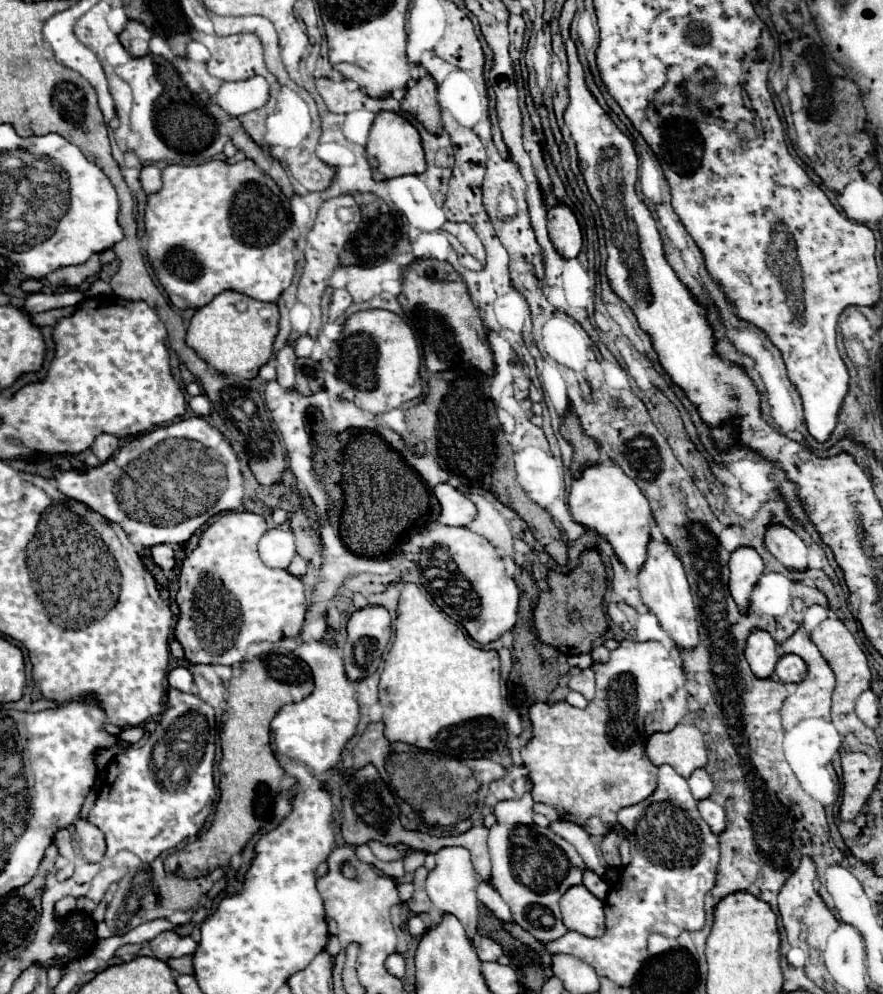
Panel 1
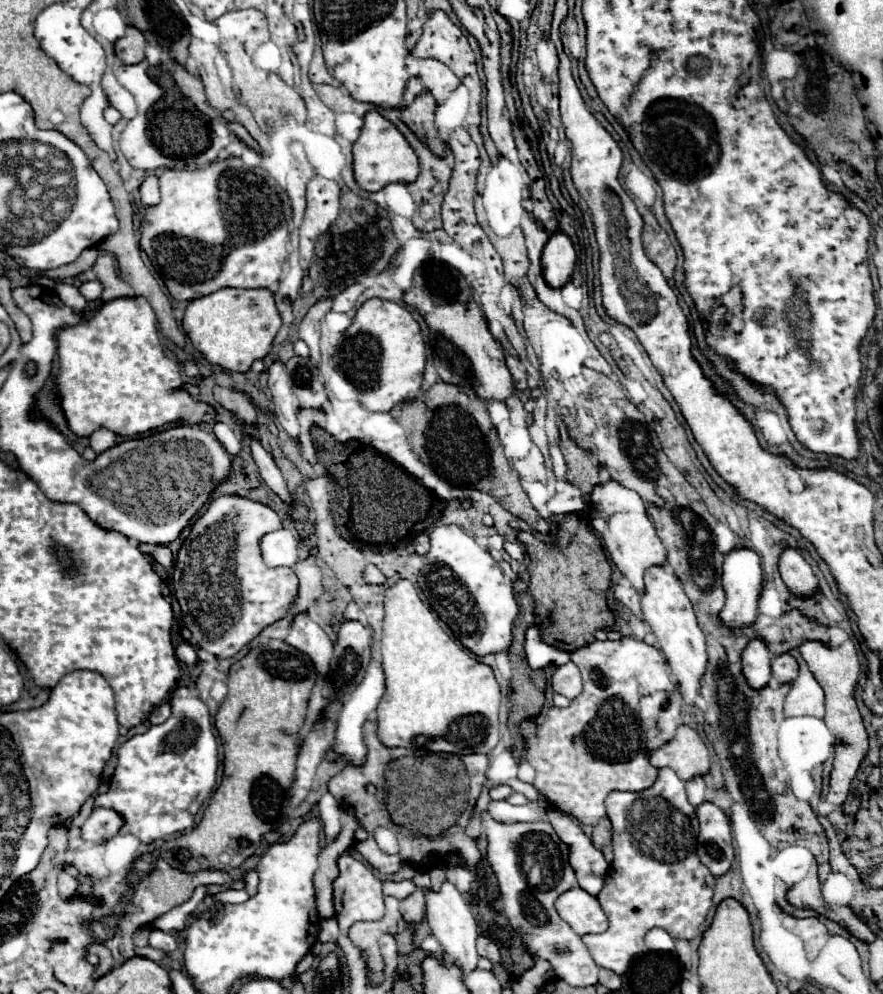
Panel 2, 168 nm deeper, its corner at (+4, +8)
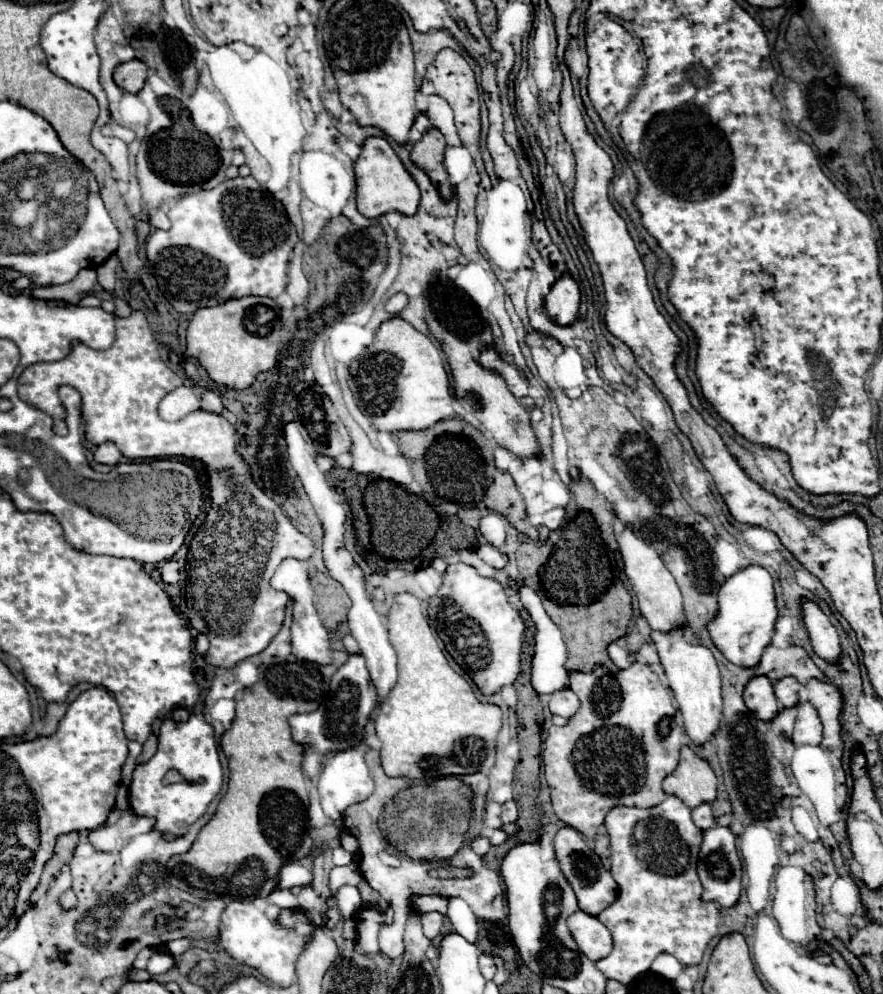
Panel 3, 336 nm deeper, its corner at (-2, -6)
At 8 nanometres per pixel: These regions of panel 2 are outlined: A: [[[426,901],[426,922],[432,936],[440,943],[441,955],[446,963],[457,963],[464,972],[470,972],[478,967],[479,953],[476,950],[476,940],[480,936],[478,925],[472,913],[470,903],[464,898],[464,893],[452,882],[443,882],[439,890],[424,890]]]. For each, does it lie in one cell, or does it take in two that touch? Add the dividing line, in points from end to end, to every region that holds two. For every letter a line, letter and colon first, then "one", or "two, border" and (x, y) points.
A: one

